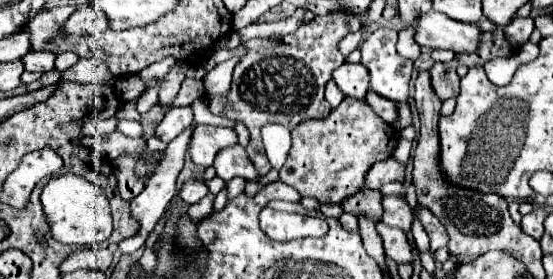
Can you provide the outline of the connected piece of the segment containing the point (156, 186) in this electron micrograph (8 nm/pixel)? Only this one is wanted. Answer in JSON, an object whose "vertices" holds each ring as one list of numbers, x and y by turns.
{"vertices":[[191,128,183,130,183,132,181,132,181,134,173,140,173,142,169,142,169,144,167,144,167,148,165,148,165,160,163,160,163,162,161,162,161,166,155,170,155,174,149,178,149,182,147,182,145,190,143,190,137,198,133,198,133,200,131,200,131,216,139,220,141,230,139,230,139,234,137,234,137,236,133,236,133,238,125,238,125,240,121,240,121,242,119,242,119,250,121,250,123,254,133,254,135,250,143,248,147,234,149,234,149,232,153,230,153,226,159,222,159,218,163,216,163,212,165,212,165,208,169,206,171,198,175,196,175,192,177,192,175,182,177,182,177,176,179,176,179,172,181,172,181,168,183,168,183,156,187,154,189,138,191,138]]}

